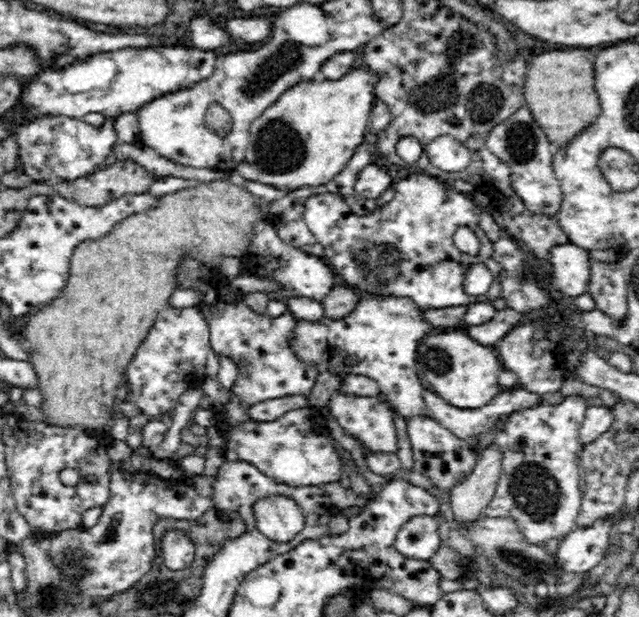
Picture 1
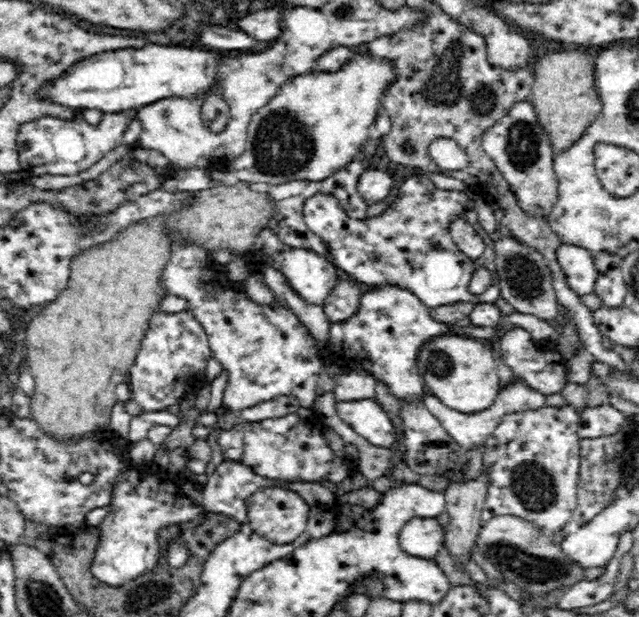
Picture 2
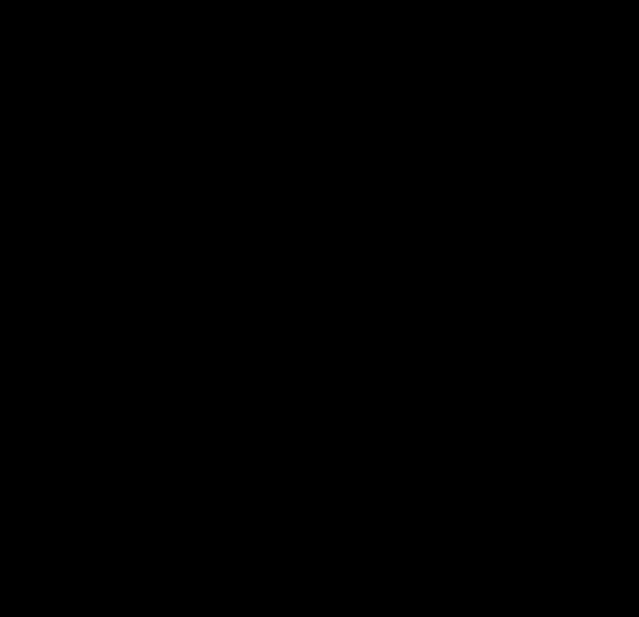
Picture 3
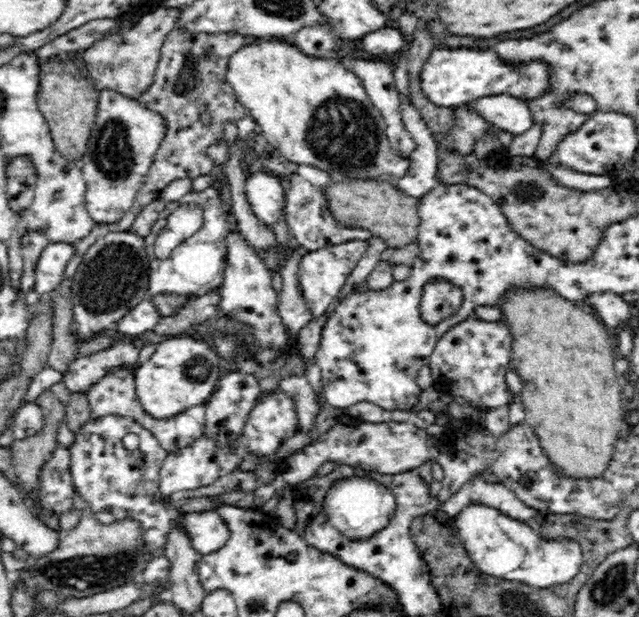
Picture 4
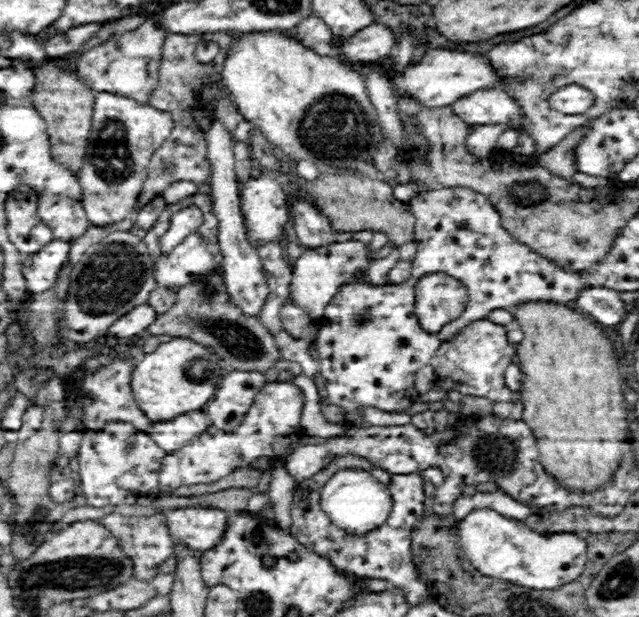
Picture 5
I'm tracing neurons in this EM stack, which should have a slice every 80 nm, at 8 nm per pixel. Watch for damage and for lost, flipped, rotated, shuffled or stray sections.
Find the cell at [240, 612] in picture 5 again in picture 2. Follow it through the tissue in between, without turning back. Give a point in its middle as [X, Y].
[289, 597]

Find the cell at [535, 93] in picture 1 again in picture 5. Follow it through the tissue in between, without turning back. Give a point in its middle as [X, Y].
[66, 104]

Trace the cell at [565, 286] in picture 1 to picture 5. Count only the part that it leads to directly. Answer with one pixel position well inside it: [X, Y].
[40, 271]

